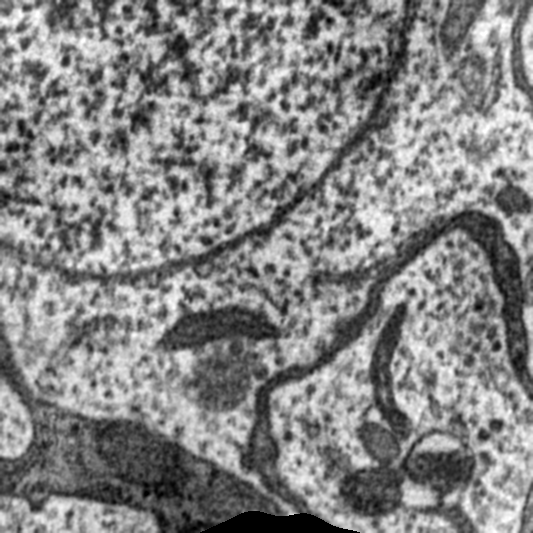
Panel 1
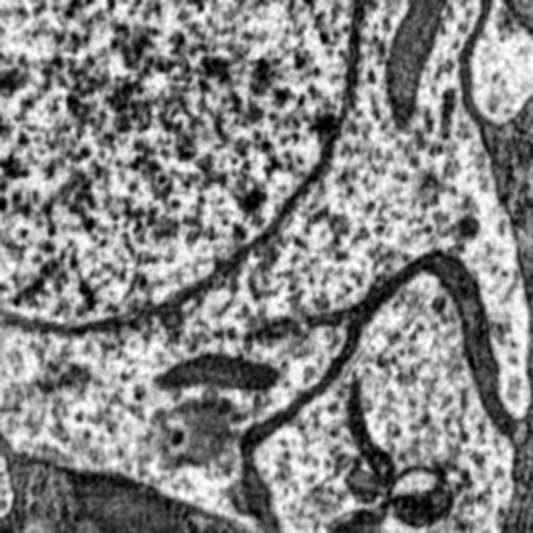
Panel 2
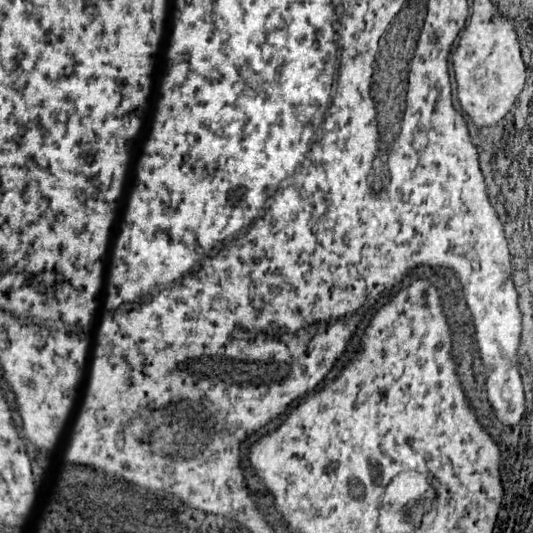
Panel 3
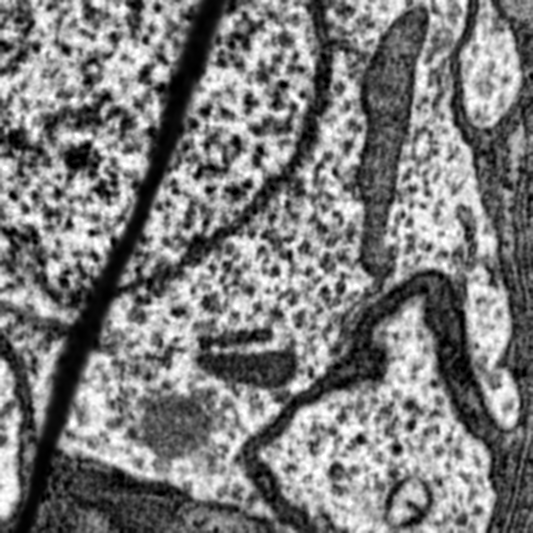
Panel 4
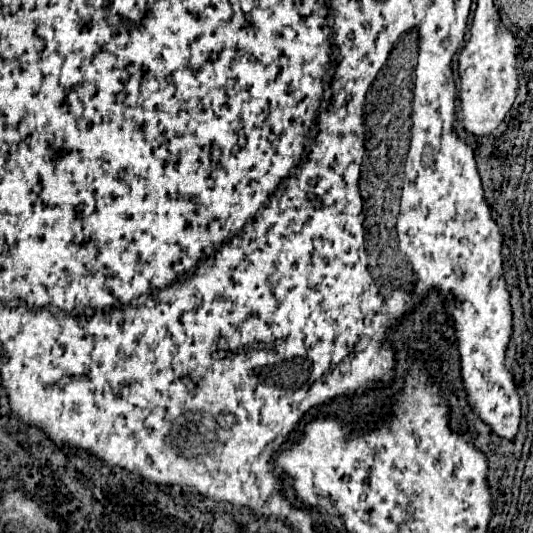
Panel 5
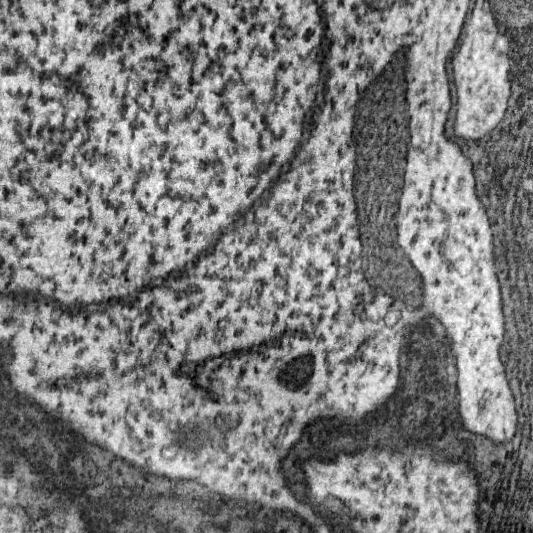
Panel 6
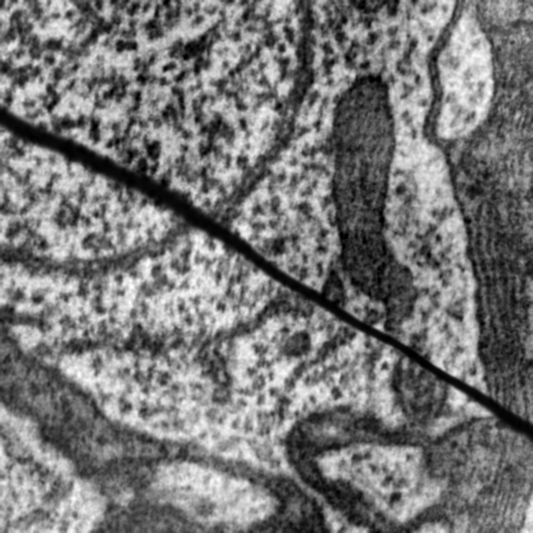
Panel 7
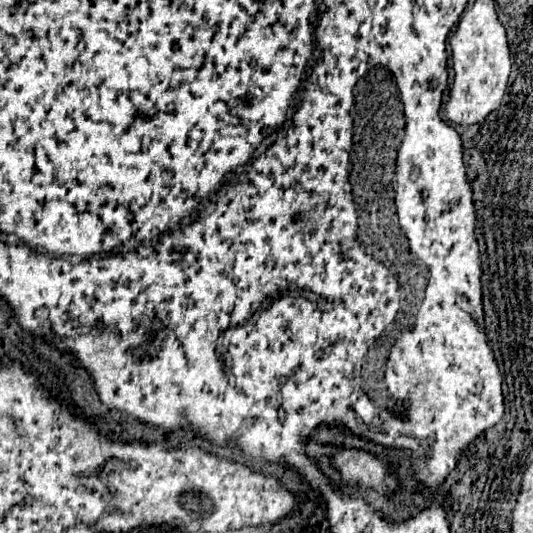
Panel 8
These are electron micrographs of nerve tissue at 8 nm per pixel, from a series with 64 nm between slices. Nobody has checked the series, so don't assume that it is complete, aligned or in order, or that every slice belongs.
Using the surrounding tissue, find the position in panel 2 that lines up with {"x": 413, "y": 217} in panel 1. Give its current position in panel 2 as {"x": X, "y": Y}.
{"x": 378, "y": 253}

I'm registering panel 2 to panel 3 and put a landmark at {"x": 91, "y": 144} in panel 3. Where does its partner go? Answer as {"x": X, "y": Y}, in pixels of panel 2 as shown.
{"x": 72, "y": 139}

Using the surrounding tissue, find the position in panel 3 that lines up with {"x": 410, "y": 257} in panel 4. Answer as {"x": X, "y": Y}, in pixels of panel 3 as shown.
{"x": 413, "y": 259}

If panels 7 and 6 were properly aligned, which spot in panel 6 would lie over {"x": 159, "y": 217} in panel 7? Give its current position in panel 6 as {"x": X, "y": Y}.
{"x": 157, "y": 253}

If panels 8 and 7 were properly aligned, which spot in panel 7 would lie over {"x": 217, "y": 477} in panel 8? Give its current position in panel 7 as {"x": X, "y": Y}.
{"x": 219, "y": 480}

